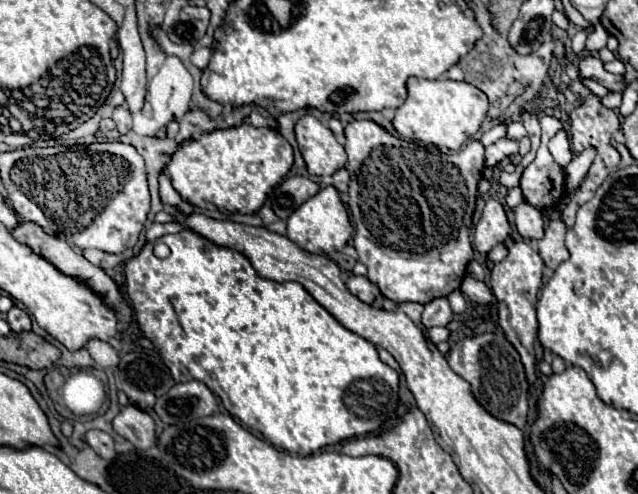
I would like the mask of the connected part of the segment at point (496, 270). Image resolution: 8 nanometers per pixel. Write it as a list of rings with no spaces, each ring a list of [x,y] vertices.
[[[525,241],[511,243],[509,255],[493,265],[491,269],[491,291],[497,299],[497,313],[499,313],[499,325],[505,333],[505,339],[517,349],[521,355],[521,363],[527,373],[529,385],[537,379],[537,359],[535,359],[535,337],[537,337],[537,317],[535,317],[535,303],[541,289],[541,277],[543,277],[543,259],[537,251],[533,251]]]

